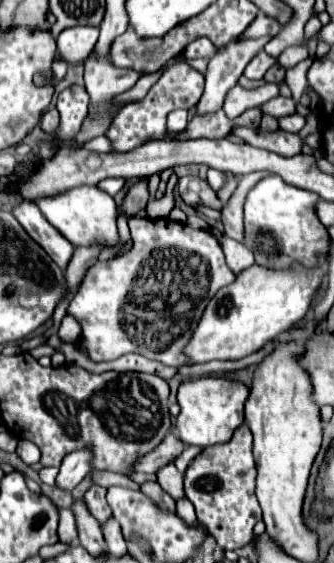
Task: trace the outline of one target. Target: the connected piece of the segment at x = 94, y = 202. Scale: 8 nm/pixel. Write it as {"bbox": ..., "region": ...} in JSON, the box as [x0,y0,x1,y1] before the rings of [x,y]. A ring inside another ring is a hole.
{"bbox":[37,186,119,248],"region":[[[95,186],[71,188],[71,190],[63,192],[63,196],[41,198],[37,204],[39,204],[39,210],[43,212],[43,216],[73,246],[93,246],[93,244],[97,244],[101,248],[113,248],[113,246],[119,244],[119,232],[117,232],[117,224],[115,224],[119,208],[109,194],[99,192]]]}

